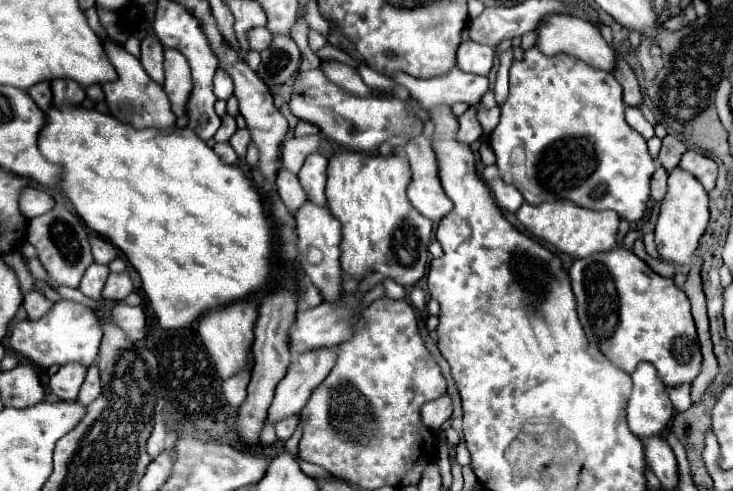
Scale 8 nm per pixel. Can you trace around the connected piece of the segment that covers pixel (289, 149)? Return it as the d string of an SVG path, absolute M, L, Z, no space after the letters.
M320 133L308 135L308 137L288 137L282 143L284 169L288 169L290 173L298 173L300 167L304 165L304 159L312 153L318 153L320 139L322 139Z

